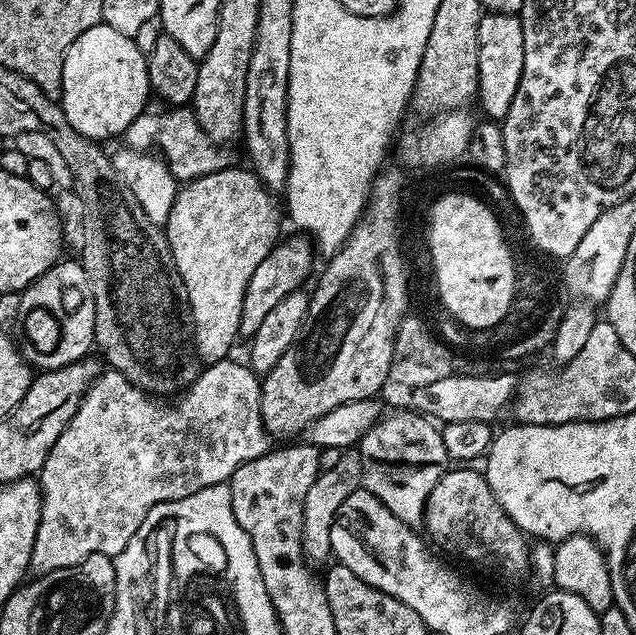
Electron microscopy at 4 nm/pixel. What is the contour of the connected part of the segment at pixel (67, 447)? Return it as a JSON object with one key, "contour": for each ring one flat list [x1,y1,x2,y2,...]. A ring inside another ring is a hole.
{"contour":[[235,360,210,362,200,372,199,378,191,384,190,389,178,398,179,406,167,405,171,403,160,403,158,400,149,399,148,394,138,389,133,383,129,383,129,379,125,379,125,375,121,375,115,369,108,368,106,371,100,372,99,376,95,378,95,382,87,388,86,395,81,399,81,407,77,407,77,411,73,415,73,419,69,419,65,431,61,431,57,443,53,443,42,469,37,474,39,489,43,493,43,506,41,507,41,523,37,527,37,539,33,543,30,567,32,574,42,575,52,573,55,569,73,567,77,563,89,559,89,555,98,553,114,559,127,546,129,539,133,539,133,535,141,527,141,523,146,519,150,509,163,505,167,501,184,501,186,497,205,487,230,482,233,471,237,471,237,467,241,463,249,463,249,459,257,459,267,452,269,434,261,419,260,378,250,364,243,362,242,365,241,362]]}

